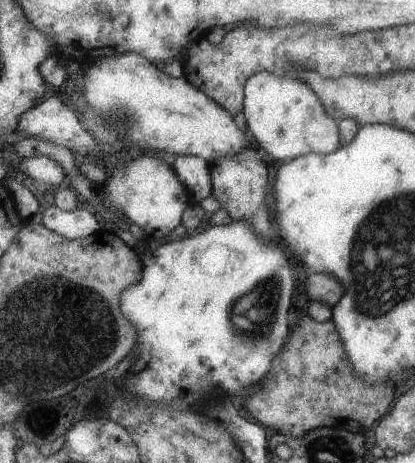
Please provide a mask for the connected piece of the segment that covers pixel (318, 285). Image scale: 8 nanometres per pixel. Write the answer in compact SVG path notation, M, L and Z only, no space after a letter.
M327 273L307 274L304 280L304 289L308 295L309 302L316 301L334 307L344 293L344 285Z

